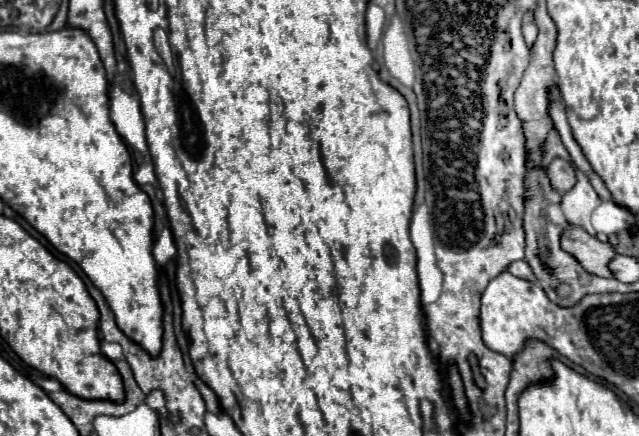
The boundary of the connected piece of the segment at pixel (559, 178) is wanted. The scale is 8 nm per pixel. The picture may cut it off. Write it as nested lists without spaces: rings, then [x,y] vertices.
[[[556,158],[556,160],[552,160],[552,162],[548,164],[546,176],[548,176],[548,180],[550,180],[550,186],[552,186],[556,192],[560,192],[560,194],[568,192],[568,190],[574,186],[574,182],[576,182],[576,176],[574,176],[572,166],[570,166],[568,162],[560,160],[560,158]]]

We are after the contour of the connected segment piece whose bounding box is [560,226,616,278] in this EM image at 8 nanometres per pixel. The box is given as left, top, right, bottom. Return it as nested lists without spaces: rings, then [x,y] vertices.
[[[568,226],[560,236],[560,246],[564,252],[574,256],[578,264],[596,276],[610,276],[608,262],[616,254],[608,242],[600,242],[596,236],[590,236],[582,228]]]

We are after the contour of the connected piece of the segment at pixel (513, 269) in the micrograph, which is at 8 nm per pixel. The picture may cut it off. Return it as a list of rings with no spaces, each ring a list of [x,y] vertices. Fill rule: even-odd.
[[[520,260],[520,262],[512,262],[512,264],[508,266],[508,272],[510,272],[510,274],[514,274],[514,276],[518,276],[518,278],[524,278],[524,280],[536,282],[536,276],[534,276],[534,272],[532,272],[530,264],[528,264],[528,262],[524,262],[524,260]]]

